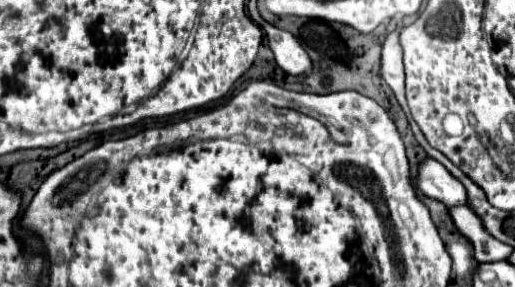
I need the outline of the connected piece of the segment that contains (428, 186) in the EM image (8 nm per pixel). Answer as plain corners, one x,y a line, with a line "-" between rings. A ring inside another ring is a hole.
425,158
419,162
419,170
417,170
417,188
429,196
435,198
439,202
443,202
445,206
459,206
459,204
467,204
467,192
463,188
463,184
453,178
443,164
439,164
433,158

